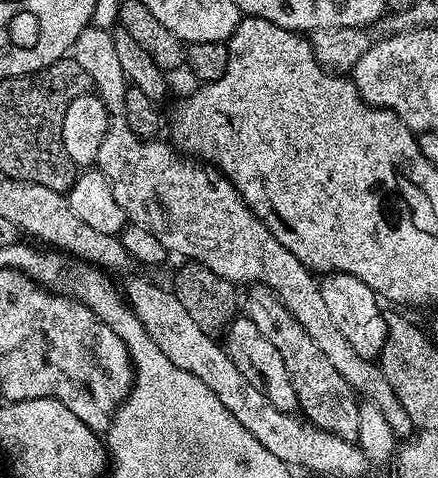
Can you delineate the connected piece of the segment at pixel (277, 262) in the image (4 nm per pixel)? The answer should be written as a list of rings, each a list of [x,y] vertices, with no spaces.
[[[92,25],[83,29],[83,33],[75,37],[71,58],[87,69],[95,94],[109,110],[111,126],[107,129],[103,145],[99,147],[95,167],[107,177],[111,193],[115,193],[115,201],[119,201],[125,210],[126,220],[147,229],[169,253],[182,255],[182,260],[201,263],[211,269],[211,273],[219,273],[219,277],[232,283],[256,285],[274,291],[291,317],[307,329],[315,346],[328,357],[331,365],[335,365],[343,381],[347,381],[347,385],[351,385],[362,400],[379,405],[394,435],[412,436],[415,428],[411,417],[407,417],[407,409],[403,409],[399,397],[395,397],[395,389],[387,385],[387,377],[383,377],[380,366],[374,360],[359,357],[347,337],[343,337],[339,325],[335,325],[323,302],[318,276],[304,267],[295,253],[279,245],[271,229],[259,221],[231,181],[220,171],[178,153],[168,142],[160,143],[160,138],[139,137],[127,125],[127,80],[123,65],[119,65],[113,31]]]

